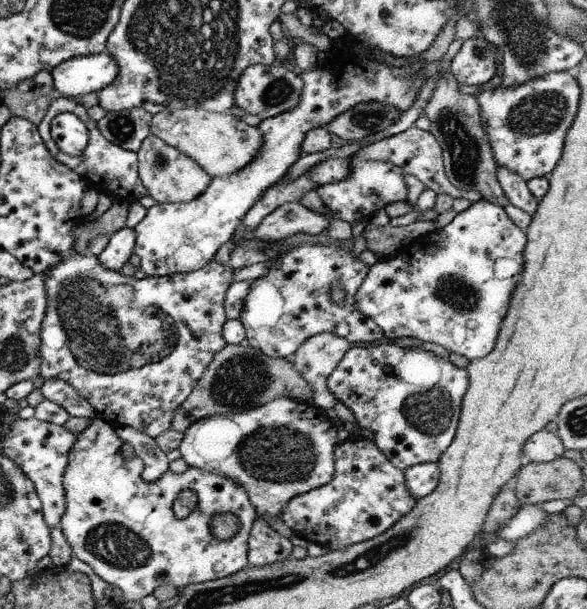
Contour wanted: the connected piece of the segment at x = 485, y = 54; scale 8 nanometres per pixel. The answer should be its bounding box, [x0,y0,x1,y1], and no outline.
[450,36,496,86]

